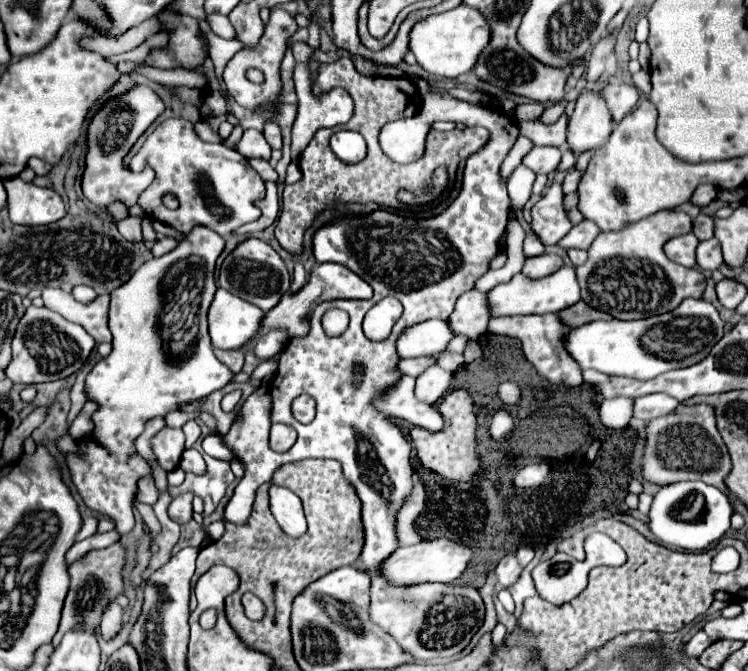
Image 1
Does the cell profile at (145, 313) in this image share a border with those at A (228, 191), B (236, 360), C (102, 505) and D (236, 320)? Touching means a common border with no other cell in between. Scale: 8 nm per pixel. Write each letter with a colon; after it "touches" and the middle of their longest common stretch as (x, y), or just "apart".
A: touches (206, 227)
B: touches (221, 362)
C: touches (111, 453)
D: touches (207, 319)

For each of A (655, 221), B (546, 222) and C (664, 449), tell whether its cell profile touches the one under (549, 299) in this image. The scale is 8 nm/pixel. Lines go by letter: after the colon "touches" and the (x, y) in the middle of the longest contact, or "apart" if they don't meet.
A: touches (578, 283)
B: apart
C: apart

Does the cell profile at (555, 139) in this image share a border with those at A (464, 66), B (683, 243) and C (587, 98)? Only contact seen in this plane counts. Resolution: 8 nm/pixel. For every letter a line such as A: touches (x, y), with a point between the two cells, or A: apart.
A: apart
B: apart
C: touches (566, 132)

